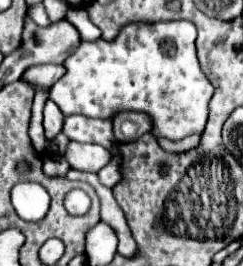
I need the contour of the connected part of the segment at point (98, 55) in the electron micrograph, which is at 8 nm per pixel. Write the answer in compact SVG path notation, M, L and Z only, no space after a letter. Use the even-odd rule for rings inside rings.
M160 20L160 22L132 22L120 34L106 42L82 42L80 48L64 62L66 74L52 86L50 98L58 104L62 114L82 114L96 118L110 118L122 110L148 112L154 122L152 134L170 140L180 140L194 132L202 134L208 120L208 102L214 94L210 80L200 70L196 58L196 26L188 20Z

